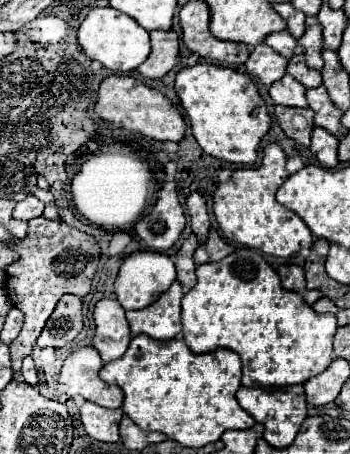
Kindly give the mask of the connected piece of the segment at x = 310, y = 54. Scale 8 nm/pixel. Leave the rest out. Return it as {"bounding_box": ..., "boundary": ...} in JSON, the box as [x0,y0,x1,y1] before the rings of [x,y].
{"bounding_box":[299,17,323,69],"boundary":[[[307,17],[307,31],[299,39],[299,45],[305,49],[305,59],[311,69],[321,69],[323,67],[323,29],[319,27],[317,17]]]}

